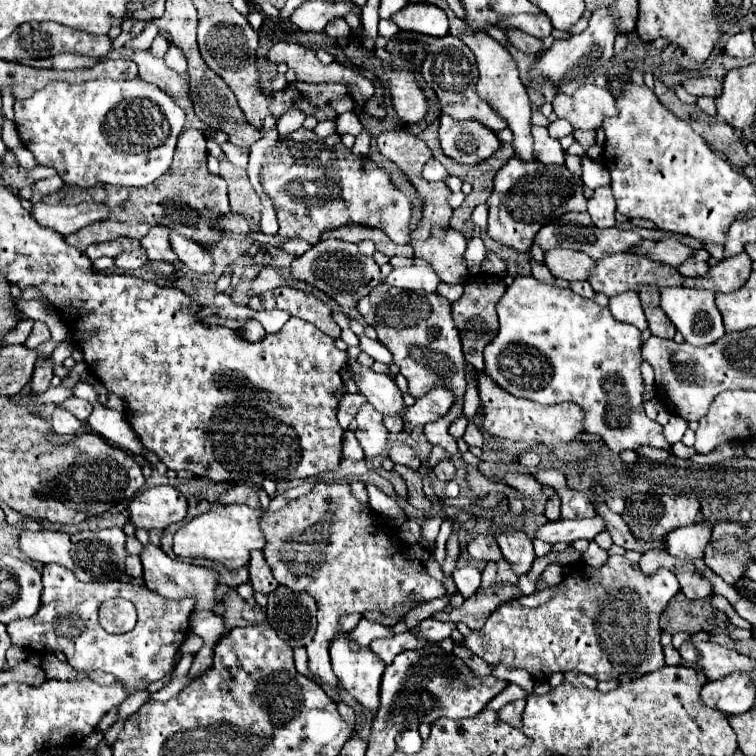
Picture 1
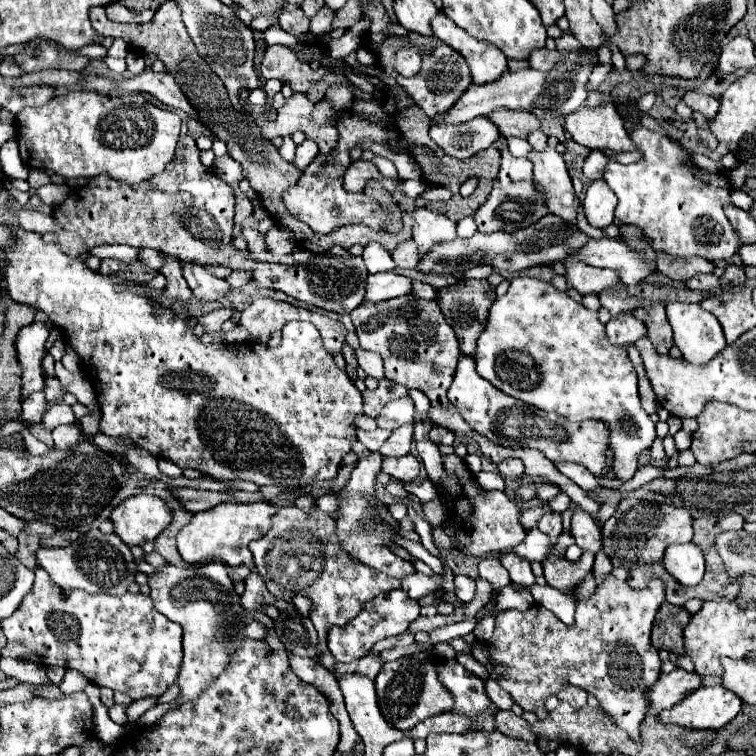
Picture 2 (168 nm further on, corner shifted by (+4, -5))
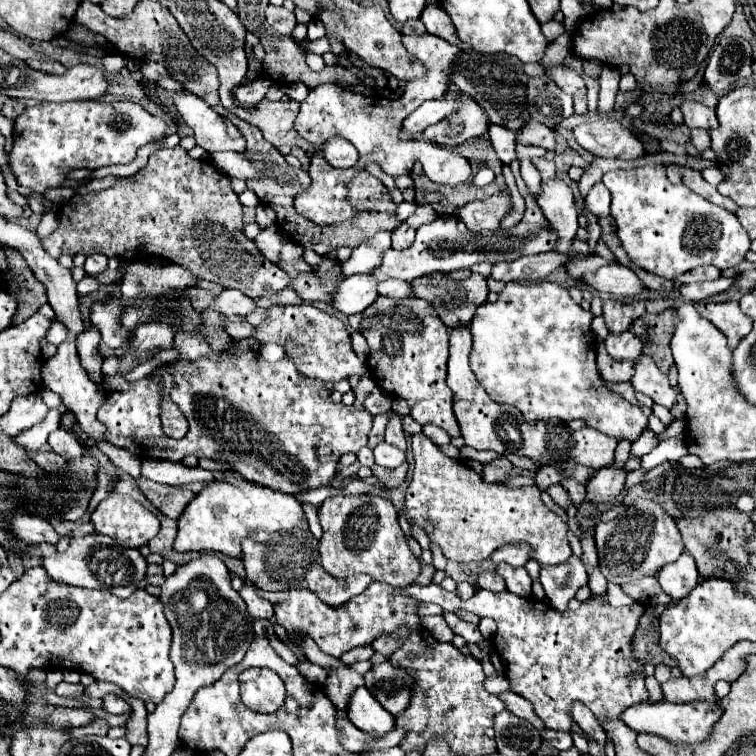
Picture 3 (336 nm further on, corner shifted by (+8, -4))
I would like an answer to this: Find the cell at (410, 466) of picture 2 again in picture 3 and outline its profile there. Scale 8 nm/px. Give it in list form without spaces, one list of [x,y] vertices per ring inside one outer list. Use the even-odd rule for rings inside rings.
[[[408,463],[396,467],[396,469],[380,469],[380,465],[374,465],[372,467],[372,475],[382,483],[386,485],[388,489],[394,489],[394,487],[400,487],[406,479],[406,469],[408,469]]]

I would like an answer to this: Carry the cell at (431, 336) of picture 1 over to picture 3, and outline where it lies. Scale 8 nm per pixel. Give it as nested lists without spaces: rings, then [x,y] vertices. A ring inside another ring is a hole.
[[[378,297],[368,309],[348,317],[352,329],[360,331],[368,345],[368,369],[378,387],[382,387],[388,395],[400,397],[410,405],[410,417],[420,425],[432,423],[442,427],[450,437],[460,437],[460,427],[452,411],[452,391],[446,385],[446,359],[448,359],[448,327],[440,321],[438,313],[428,305],[424,299],[406,297],[406,299],[392,299],[392,297]]]

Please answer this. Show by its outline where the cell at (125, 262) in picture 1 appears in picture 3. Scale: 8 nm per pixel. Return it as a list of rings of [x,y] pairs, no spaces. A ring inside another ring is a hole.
[[[88,255],[86,263],[84,263],[84,271],[86,271],[86,275],[98,275],[98,273],[102,273],[106,269],[106,265],[108,265],[108,257]]]

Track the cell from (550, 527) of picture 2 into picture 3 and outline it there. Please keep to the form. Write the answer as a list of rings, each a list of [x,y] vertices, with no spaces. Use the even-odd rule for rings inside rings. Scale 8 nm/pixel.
[[[572,555],[564,565],[540,569],[540,583],[552,609],[562,613],[568,609],[568,601],[576,595],[576,591],[588,583],[588,575],[584,563]]]

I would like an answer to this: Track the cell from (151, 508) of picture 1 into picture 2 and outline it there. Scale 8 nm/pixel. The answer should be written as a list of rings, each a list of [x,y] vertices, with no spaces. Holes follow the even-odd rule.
[[[142,494],[120,502],[112,510],[110,520],[128,546],[144,546],[172,522],[172,510],[162,498]]]

